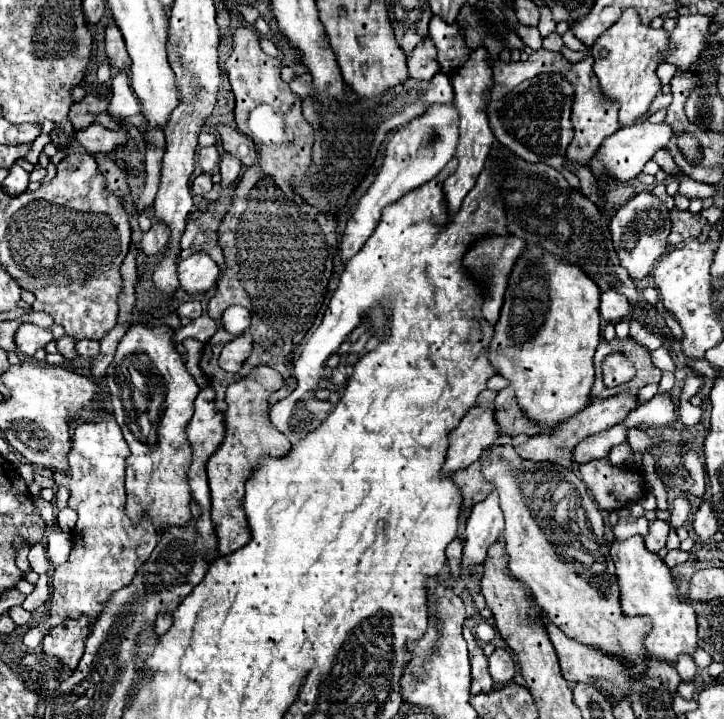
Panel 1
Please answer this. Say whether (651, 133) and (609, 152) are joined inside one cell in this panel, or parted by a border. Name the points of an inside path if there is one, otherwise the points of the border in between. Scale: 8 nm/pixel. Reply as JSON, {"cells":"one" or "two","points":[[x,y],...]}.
{"cells":"one","points":[[620,152]]}

